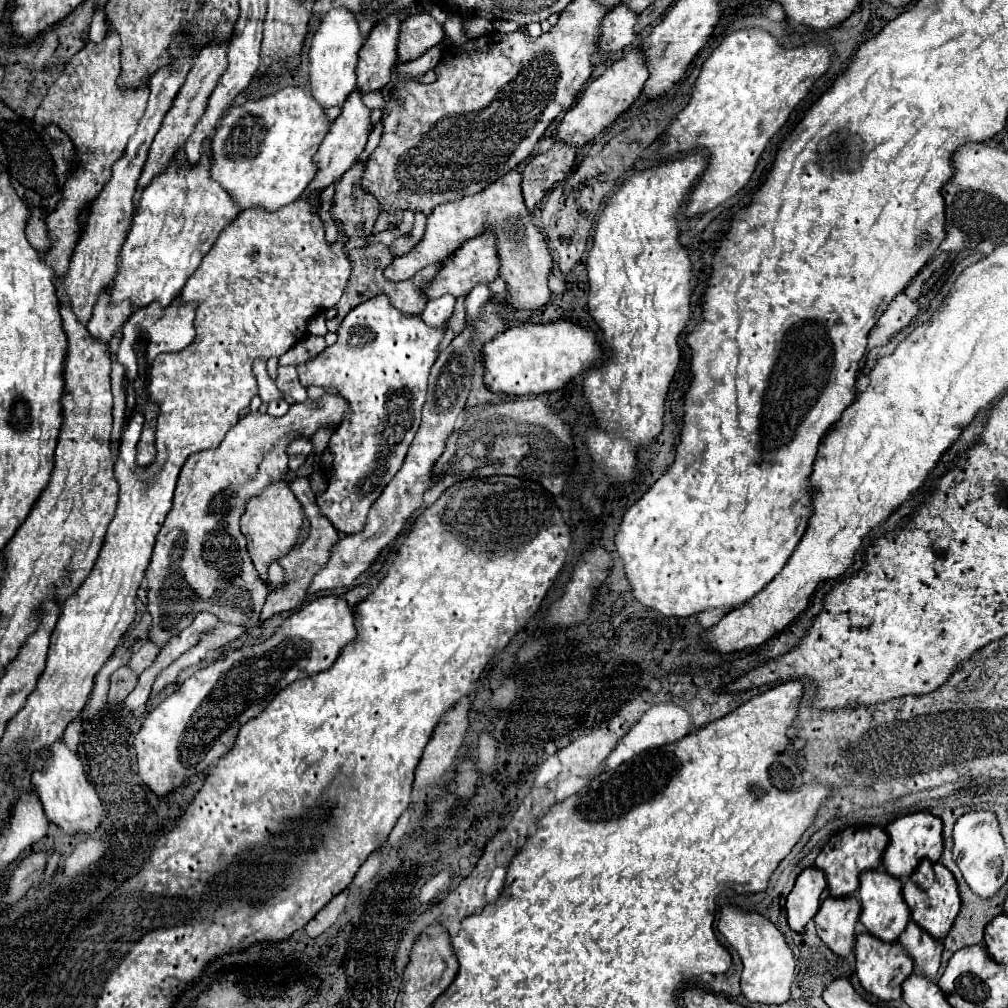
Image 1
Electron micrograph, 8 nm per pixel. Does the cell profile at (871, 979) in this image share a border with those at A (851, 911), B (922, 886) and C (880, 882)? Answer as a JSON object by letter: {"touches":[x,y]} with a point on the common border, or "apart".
{"A":{"touches":[855,940]},"B":"apart","C":{"touches":[877,937]}}

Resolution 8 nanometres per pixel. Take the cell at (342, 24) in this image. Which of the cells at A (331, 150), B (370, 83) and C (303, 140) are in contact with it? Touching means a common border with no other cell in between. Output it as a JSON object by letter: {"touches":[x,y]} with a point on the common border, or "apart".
{"A":{"touches":[347,96]},"B":{"touches":[357,64]},"C":{"touches":[315,97]}}

